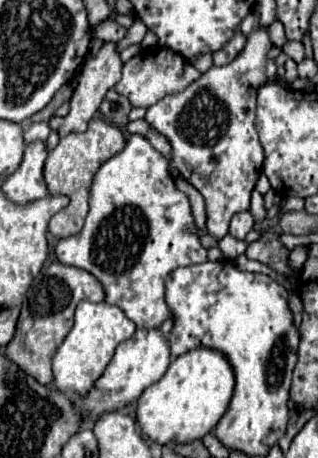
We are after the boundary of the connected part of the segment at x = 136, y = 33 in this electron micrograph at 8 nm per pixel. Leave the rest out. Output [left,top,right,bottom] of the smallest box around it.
[116,19,146,51]

